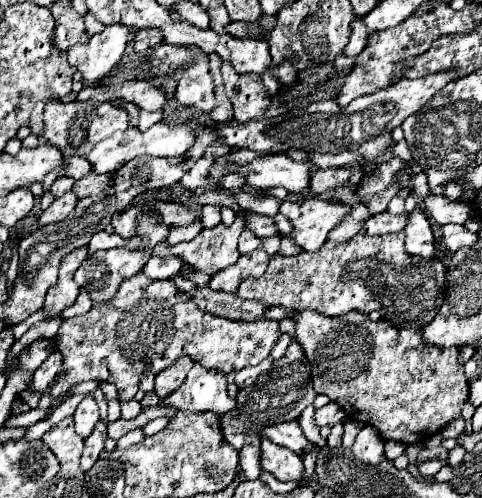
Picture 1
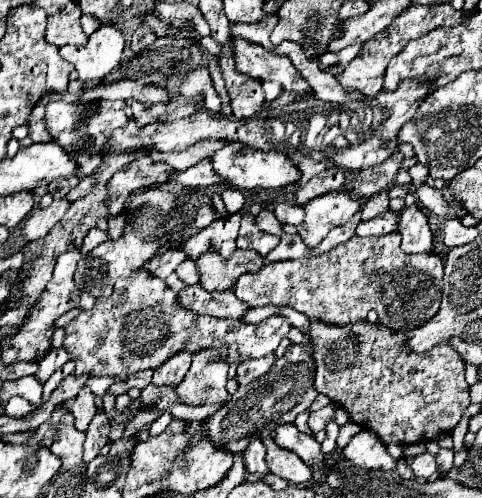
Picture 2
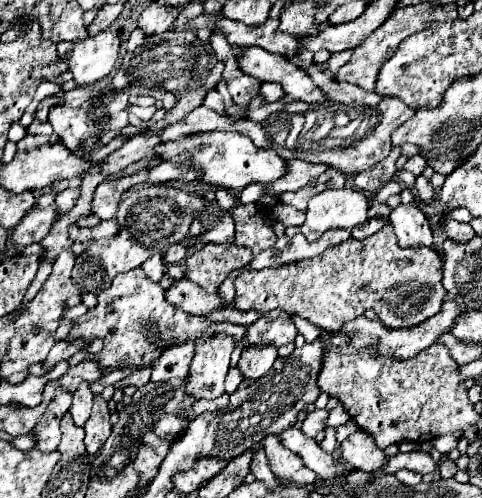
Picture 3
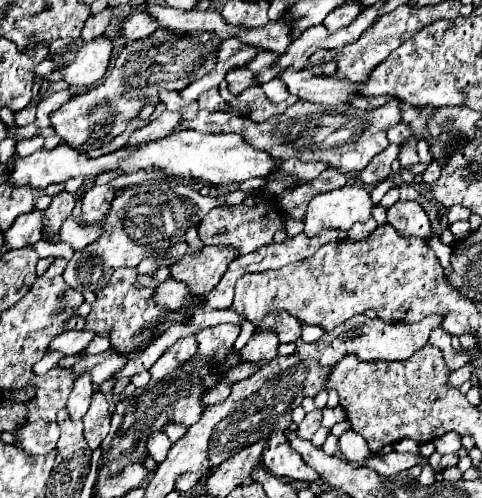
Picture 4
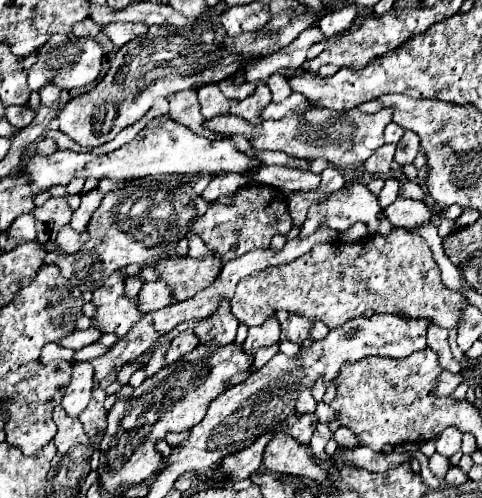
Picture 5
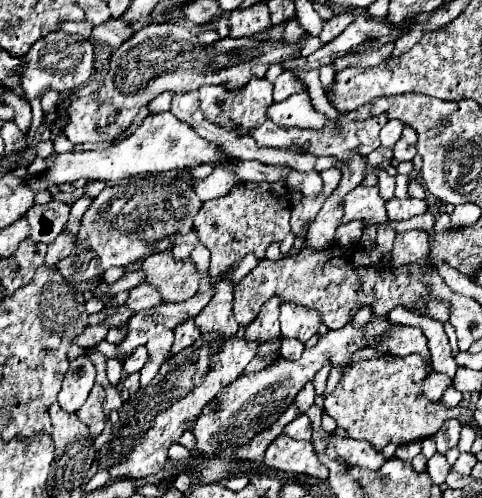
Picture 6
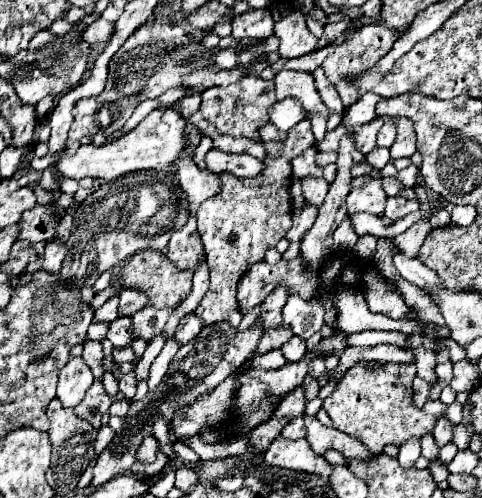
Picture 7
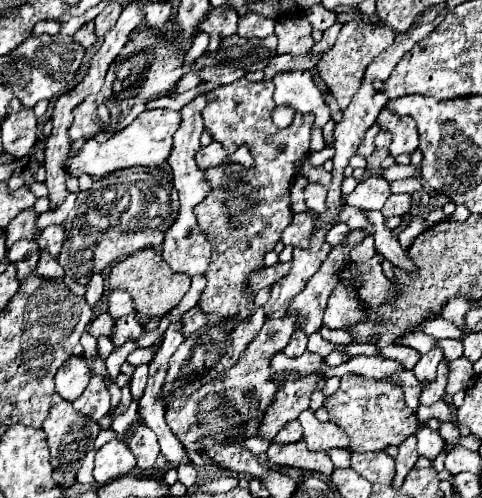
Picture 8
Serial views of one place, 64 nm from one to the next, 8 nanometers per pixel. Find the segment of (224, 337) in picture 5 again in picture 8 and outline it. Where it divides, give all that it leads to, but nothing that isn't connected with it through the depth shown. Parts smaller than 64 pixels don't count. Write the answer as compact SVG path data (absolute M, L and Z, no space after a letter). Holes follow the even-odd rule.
M240 78L228 86L216 86L206 94L208 102L202 110L204 128L224 148L238 148L248 142L256 168L240 172L240 168L208 168L204 174L212 184L212 192L196 206L200 230L212 244L212 258L206 270L208 286L202 292L198 306L204 314L220 318L244 320L254 300L244 300L244 280L252 268L264 264L264 254L274 250L284 228L292 222L290 210L290 184L298 160L310 148L310 128L314 114L296 114L292 126L278 130L272 124L272 82L250 82Z

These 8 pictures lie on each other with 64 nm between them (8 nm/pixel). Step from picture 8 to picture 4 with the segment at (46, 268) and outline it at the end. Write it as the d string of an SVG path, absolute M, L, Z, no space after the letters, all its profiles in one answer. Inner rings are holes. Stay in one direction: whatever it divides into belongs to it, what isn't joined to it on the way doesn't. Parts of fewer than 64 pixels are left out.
M68 218L62 228L60 228L62 240L72 244L76 250L86 248L90 242L94 242L102 234L102 224L92 224L92 226L80 226L74 218Z

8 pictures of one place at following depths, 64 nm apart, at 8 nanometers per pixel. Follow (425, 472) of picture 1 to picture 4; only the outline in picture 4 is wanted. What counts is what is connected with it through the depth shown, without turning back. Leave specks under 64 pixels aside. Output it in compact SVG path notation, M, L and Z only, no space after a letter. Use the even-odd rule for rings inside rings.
M390 452L386 456L372 456L366 460L366 466L376 470L380 476L386 478L394 478L398 472L408 470L412 466L424 466L428 460L420 454L398 454L398 452Z

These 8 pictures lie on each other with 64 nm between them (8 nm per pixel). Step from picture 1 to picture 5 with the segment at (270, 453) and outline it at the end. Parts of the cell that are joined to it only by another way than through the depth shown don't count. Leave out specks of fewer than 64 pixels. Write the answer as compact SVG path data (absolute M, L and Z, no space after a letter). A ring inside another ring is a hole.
M280 430L264 450L264 466L270 472L304 476L316 482L326 480L324 470L312 462L310 448L292 440L288 430Z

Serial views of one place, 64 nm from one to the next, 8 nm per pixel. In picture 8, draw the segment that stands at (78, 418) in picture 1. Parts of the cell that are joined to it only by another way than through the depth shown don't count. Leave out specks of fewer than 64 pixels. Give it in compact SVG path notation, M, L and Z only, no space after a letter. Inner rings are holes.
M70 356L56 374L56 392L66 400L74 402L82 396L88 382L92 378L92 372L82 356Z

